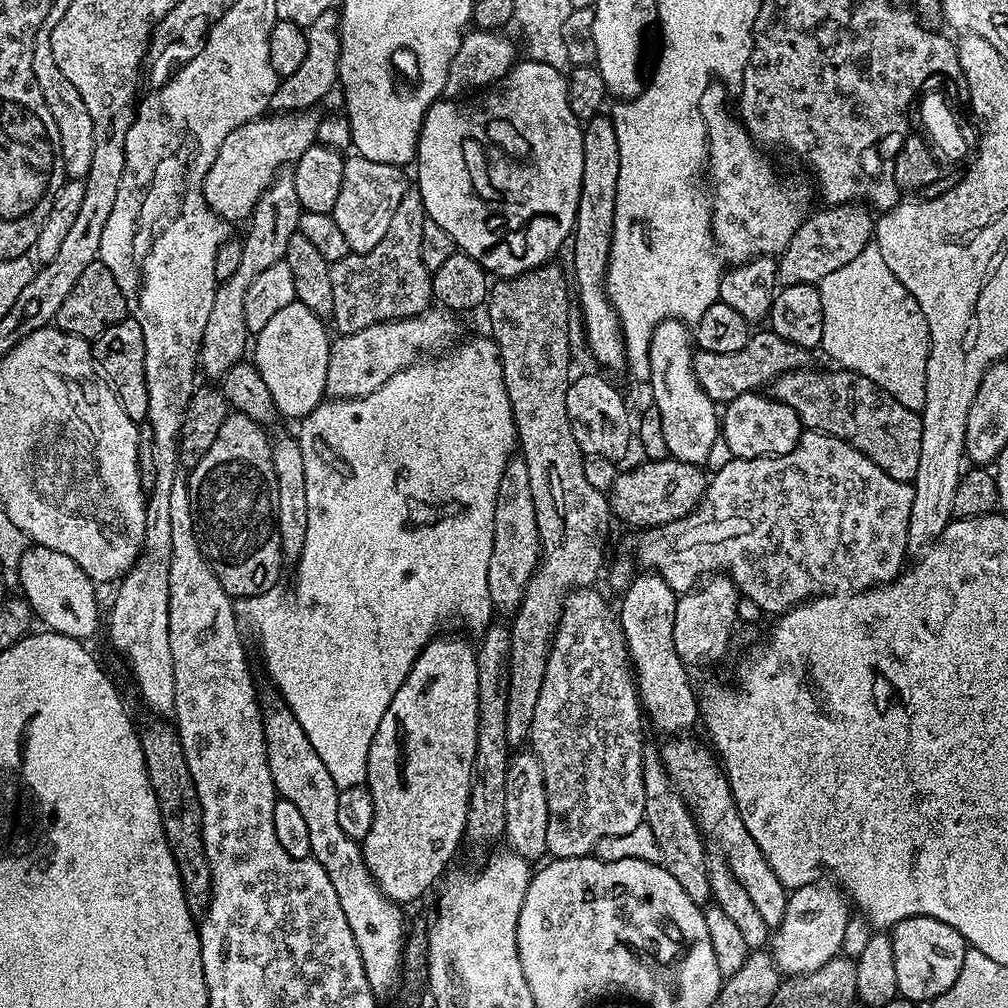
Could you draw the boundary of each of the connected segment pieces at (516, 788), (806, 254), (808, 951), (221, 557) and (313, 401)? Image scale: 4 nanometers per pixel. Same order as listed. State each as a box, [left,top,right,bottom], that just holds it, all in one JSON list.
[[503,751,548,862],[778,204,874,285],[771,883,850,977],[187,411,285,598],[251,302,332,422]]

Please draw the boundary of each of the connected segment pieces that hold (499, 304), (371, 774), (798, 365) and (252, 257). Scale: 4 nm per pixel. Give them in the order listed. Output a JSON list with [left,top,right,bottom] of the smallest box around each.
[[486,262,608,746],[362,639,478,906],[692,330,809,405],[199,174,300,378]]

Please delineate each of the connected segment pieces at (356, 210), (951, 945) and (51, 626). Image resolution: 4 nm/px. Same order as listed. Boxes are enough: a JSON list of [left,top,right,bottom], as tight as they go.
[[331,154,410,253],[890,916,969,1002],[18,544,97,638]]

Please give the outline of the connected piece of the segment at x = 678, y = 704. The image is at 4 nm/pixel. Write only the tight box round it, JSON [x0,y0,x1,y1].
[618,570,698,734]

